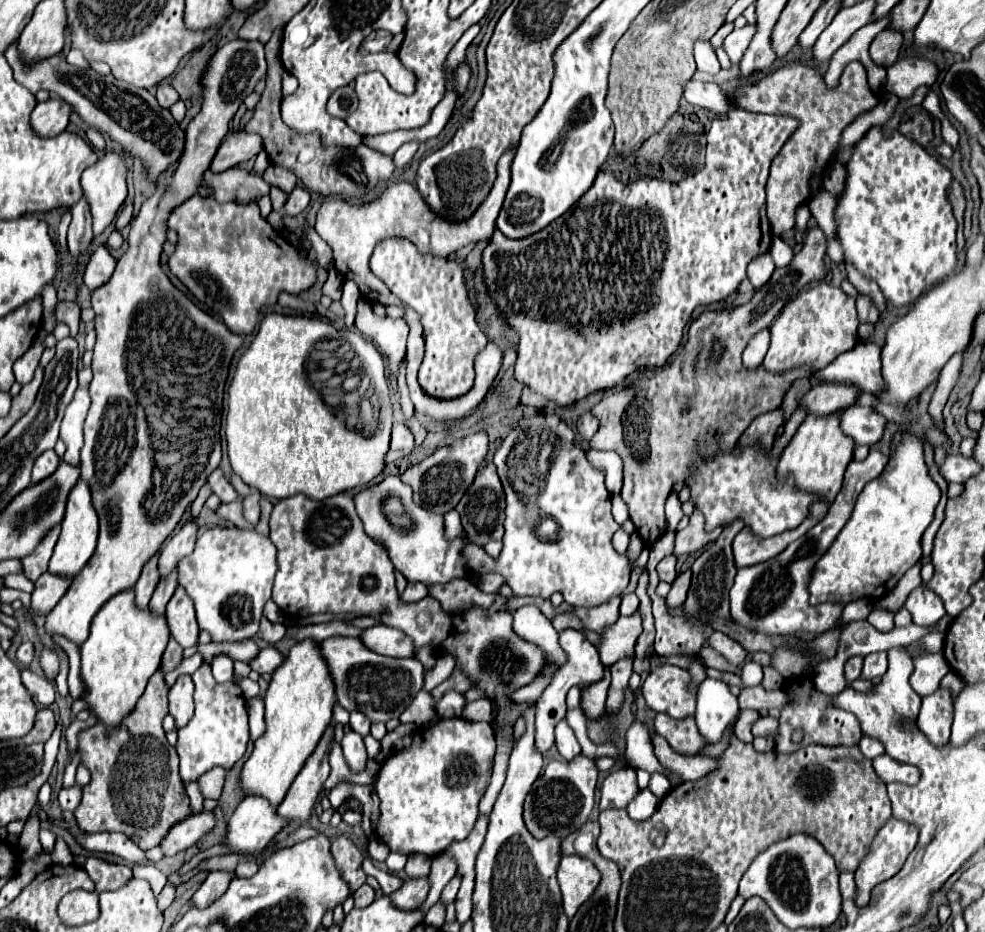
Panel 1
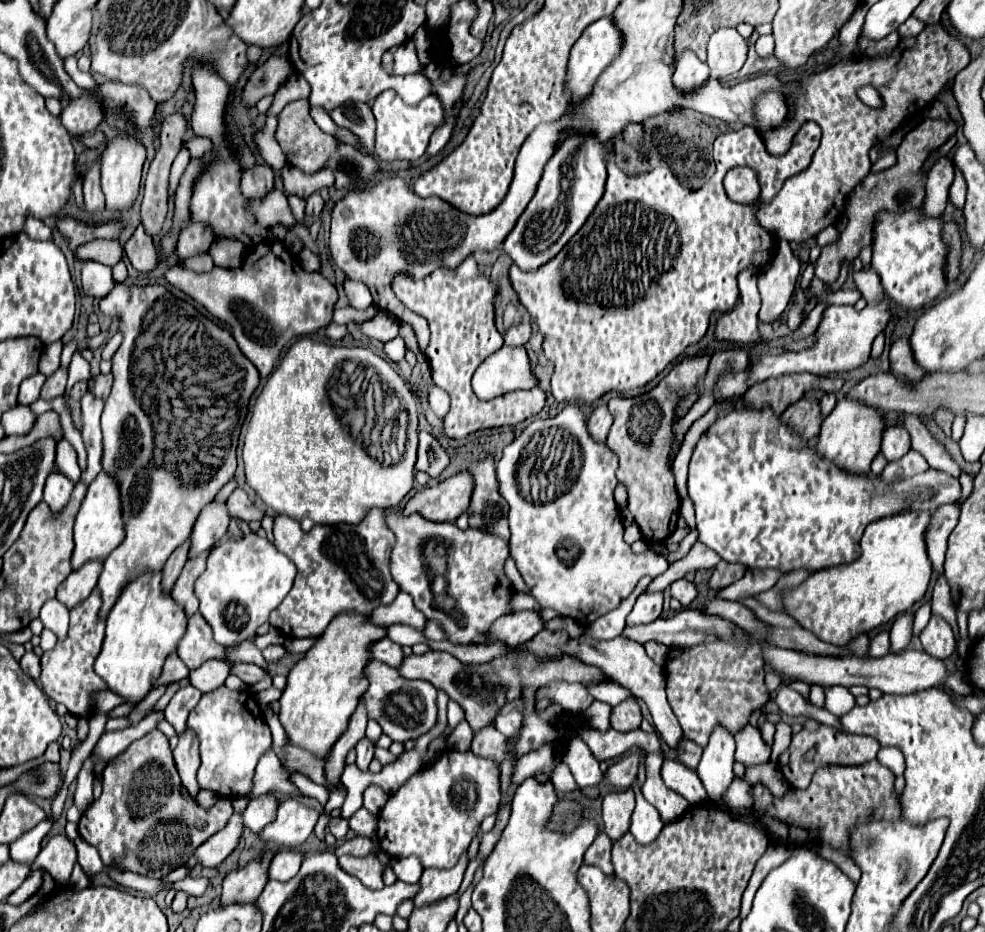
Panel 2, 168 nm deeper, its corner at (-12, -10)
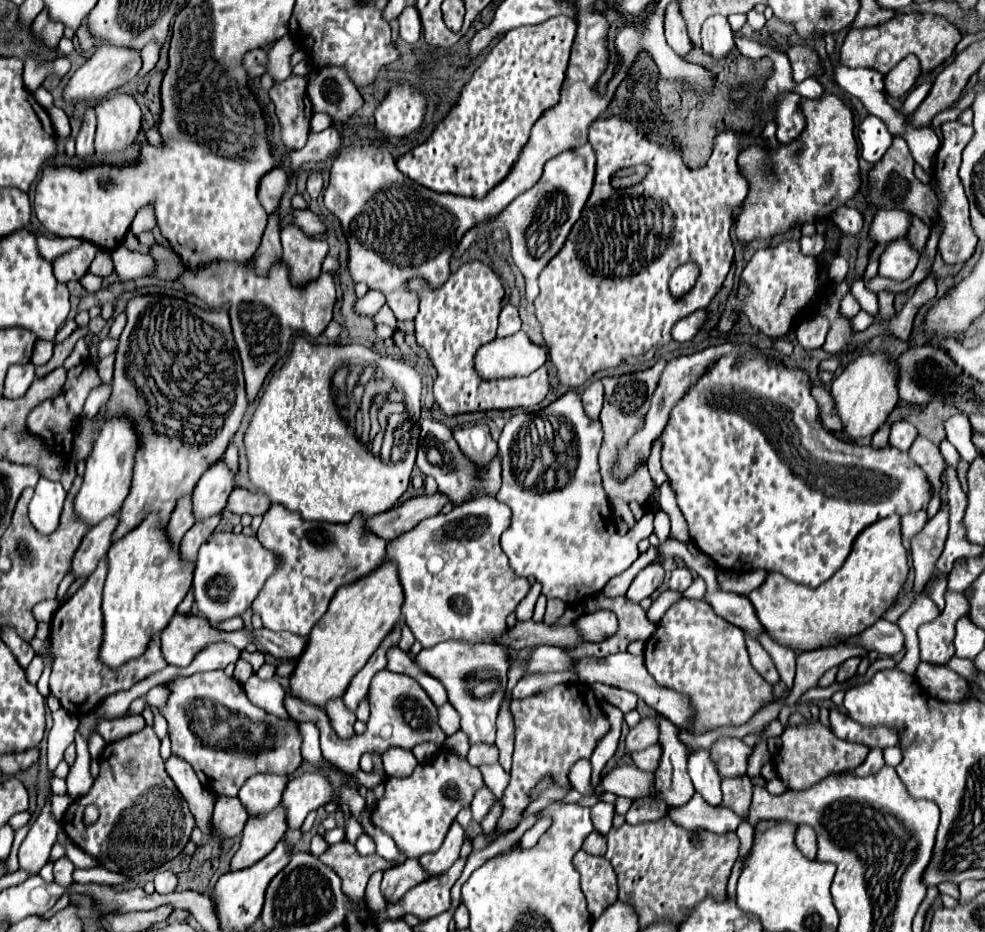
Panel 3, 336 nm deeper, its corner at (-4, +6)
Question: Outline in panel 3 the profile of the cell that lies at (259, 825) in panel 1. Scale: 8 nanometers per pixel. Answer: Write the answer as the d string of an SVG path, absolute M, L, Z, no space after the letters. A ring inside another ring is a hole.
M317 772L291 778L287 782L287 788L283 790L283 800L281 800L287 826L301 828L305 816L311 810L317 810L319 806L327 804L331 796L333 796L333 786Z

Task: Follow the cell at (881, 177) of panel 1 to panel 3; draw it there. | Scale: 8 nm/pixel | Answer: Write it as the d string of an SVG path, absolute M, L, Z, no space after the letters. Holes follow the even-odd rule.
M897 238L887 244L879 256L879 276L893 278L897 282L907 280L919 262L919 252L911 246L909 238Z

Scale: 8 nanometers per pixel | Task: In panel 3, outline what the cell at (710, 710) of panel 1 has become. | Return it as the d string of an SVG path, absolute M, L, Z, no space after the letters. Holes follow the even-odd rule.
M697 748L691 752L689 760L689 776L693 780L695 790L711 804L721 804L721 780L719 772L715 772L715 764L711 764L709 748Z

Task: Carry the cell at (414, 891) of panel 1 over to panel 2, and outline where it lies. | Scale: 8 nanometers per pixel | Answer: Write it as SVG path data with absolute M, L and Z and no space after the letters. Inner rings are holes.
M463 854L459 858L459 862L449 870L427 868L423 872L421 880L419 880L421 890L413 900L415 906L433 904L437 900L443 900L443 898L455 894L459 890L459 886L461 886L461 880L463 880L463 874L467 870L467 864L469 864L469 858L467 858L467 854Z

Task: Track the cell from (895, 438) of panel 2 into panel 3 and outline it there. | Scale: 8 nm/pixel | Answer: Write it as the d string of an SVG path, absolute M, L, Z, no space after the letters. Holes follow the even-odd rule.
M899 420L899 422L893 422L891 424L891 430L889 430L889 444L897 450L907 450L911 446L911 442L915 440L917 436L917 430L913 424L905 422L905 420Z

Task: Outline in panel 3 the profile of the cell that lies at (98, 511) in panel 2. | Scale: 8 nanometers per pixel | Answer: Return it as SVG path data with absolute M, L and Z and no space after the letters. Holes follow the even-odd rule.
M117 418L117 420L103 424L101 434L95 442L95 448L87 458L83 486L81 486L79 494L75 496L75 516L79 520L83 520L87 526L95 526L103 518L113 516L121 510L121 506L129 494L135 448L137 448L137 436L135 436L133 426L127 420Z

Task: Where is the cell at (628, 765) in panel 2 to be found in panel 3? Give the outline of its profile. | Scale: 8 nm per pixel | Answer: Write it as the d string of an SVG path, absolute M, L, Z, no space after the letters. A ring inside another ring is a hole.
M647 718L647 720L641 720L635 728L631 728L631 732L627 734L627 752L639 752L639 750L645 750L647 746L653 746L657 744L657 738L659 738L659 724L657 724L657 718Z

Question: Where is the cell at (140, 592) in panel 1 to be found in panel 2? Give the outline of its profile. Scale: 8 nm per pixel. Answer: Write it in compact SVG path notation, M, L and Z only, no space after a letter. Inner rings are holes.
M187 540L187 542L183 542L169 558L167 558L167 562L165 562L165 566L163 566L163 588L169 592L171 588L173 588L173 584L177 582L177 576L181 574L181 570L183 570L183 566L185 566L185 562L187 562L187 554L189 554L189 546L191 546L191 542Z

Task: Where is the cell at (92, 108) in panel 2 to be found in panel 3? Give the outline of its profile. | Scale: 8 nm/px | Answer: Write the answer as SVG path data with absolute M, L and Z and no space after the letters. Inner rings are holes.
M99 46L97 52L71 76L69 84L63 90L63 100L67 102L97 102L107 96L111 90L131 82L141 68L141 56L137 50L117 48L117 46Z

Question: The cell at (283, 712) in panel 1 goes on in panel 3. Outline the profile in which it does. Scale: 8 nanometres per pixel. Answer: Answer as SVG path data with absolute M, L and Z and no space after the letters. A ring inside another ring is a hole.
M385 560L363 580L339 588L323 618L313 626L307 648L289 676L289 694L313 706L325 706L327 702L341 698L351 678L367 664L371 654L383 642L383 636L387 636L399 622L401 604L403 588L399 584L397 566L395 562L391 564L391 560Z

